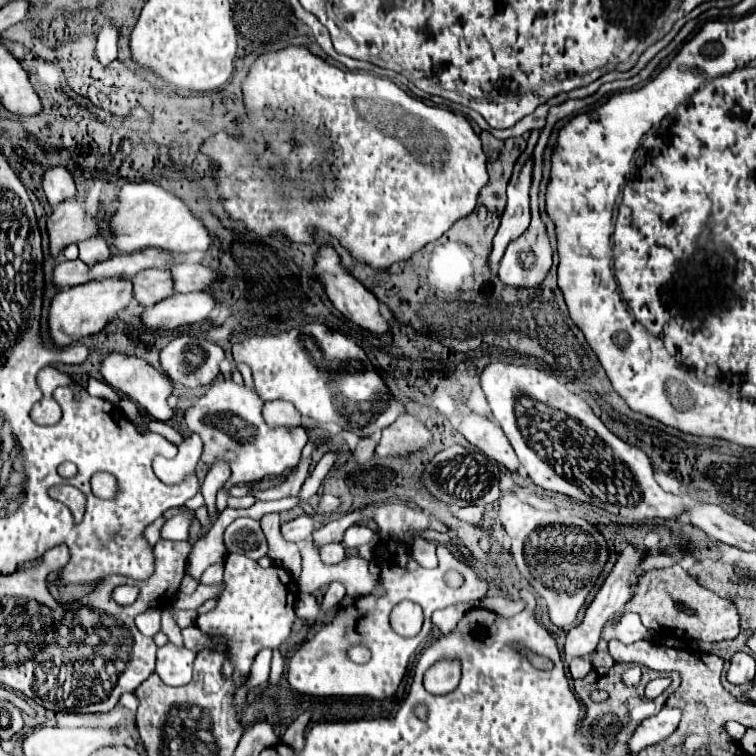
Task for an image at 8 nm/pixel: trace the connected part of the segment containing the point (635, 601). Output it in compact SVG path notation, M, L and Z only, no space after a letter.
M681 566L645 572L625 612L637 612L643 626L653 630L657 636L675 636L687 642L719 642L739 634L739 616L735 604L699 586L697 580Z

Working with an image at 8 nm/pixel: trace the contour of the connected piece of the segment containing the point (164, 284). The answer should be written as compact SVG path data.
M153 268L153 270L139 272L137 276L133 276L129 280L135 286L135 298L145 308L155 306L163 298L169 298L171 294L175 294L175 286L173 286L173 278L171 278L169 270Z

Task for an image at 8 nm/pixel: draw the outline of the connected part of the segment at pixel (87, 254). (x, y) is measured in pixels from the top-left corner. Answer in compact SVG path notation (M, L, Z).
M103 232L89 236L87 240L79 242L79 258L87 264L97 264L111 256L111 238Z

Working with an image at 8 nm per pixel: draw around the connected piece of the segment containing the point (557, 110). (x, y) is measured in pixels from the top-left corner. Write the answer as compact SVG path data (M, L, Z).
M698 18L688 21L669 45L663 49L663 52L657 54L657 56L651 60L651 64L649 64L645 70L641 70L635 78L629 78L629 80L615 80L615 82L603 84L593 96L587 96L587 98L583 98L583 100L567 100L567 102L563 102L563 104L551 108L551 112L549 112L549 116L547 116L547 124L545 124L545 128L541 130L539 142L537 142L537 146L535 146L535 156L533 156L533 158L535 158L535 168L533 168L533 184L531 184L531 224L529 224L529 228L527 228L519 238L515 238L515 242L511 242L511 244L507 246L505 256L503 256L501 262L499 262L499 278L501 278L505 284L509 284L509 286L535 286L535 284L543 282L545 274L549 272L549 268L551 268L551 264L553 264L553 248L551 248L551 242L549 242L547 226L545 226L545 222L541 220L541 214L539 214L539 184L541 184L541 176L543 176L543 152L545 152L545 146L547 146L547 140L549 140L549 136L551 136L553 126L555 126L559 120L571 116L573 110L581 110L581 108L585 108L585 106L597 102L597 98L603 98L605 94L611 94L611 92L617 92L617 90L629 90L629 88L633 88L633 86L637 86L637 84L641 84L641 82L647 82L647 80L651 78L653 70L659 66L659 62L679 48L679 45L682 45L684 41L691 36L691 33L697 29L699 21Z

